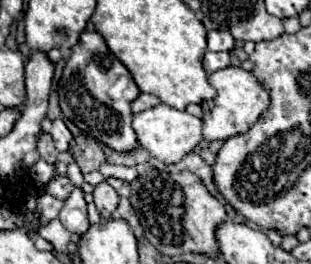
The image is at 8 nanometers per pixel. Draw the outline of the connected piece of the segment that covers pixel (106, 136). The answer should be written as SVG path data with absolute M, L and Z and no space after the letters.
M84 31L80 41L72 47L72 55L66 61L64 73L58 83L60 107L64 115L78 125L84 133L96 137L116 151L128 151L136 147L136 133L132 129L130 103L138 97L130 71L124 63L108 49L104 37L98 31Z

